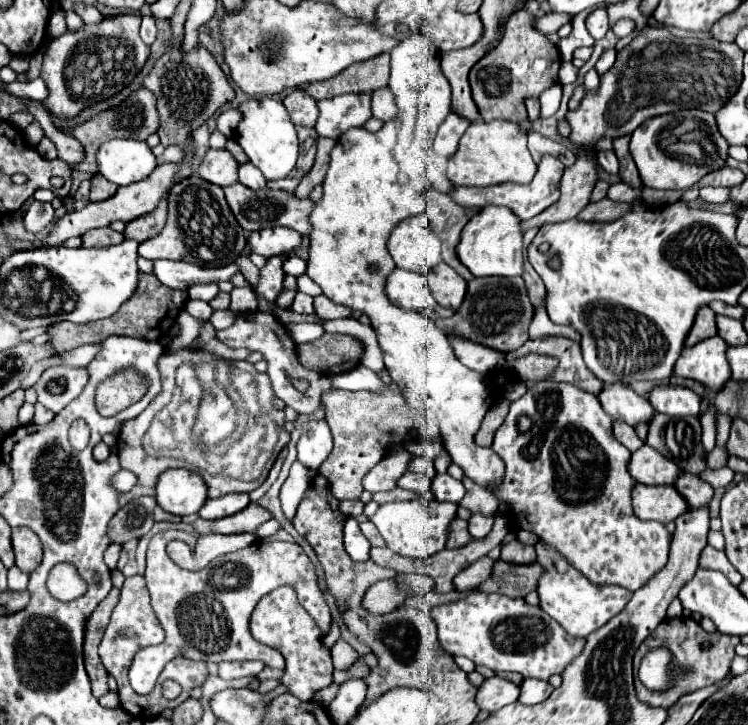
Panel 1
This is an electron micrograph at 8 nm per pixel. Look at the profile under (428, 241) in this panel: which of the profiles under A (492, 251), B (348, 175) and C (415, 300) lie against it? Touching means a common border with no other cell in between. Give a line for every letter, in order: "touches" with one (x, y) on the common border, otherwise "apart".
A: apart
B: touches (392, 232)
C: touches (408, 269)

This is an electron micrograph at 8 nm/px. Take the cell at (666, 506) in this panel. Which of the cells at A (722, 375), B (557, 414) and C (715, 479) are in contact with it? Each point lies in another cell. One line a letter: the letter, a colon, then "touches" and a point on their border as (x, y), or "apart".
A: apart
B: touches (637, 515)
C: apart

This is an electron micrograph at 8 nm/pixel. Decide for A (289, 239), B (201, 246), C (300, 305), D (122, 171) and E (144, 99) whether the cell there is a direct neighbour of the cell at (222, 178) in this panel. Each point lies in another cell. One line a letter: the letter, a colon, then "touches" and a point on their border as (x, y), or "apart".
A: apart
B: touches (211, 183)
C: apart
D: apart
E: apart

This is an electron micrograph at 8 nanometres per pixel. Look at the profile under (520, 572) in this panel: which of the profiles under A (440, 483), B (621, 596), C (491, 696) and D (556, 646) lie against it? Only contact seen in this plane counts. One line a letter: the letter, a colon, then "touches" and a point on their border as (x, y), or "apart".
A: apart
B: touches (542, 574)
C: apart
D: touches (500, 593)

